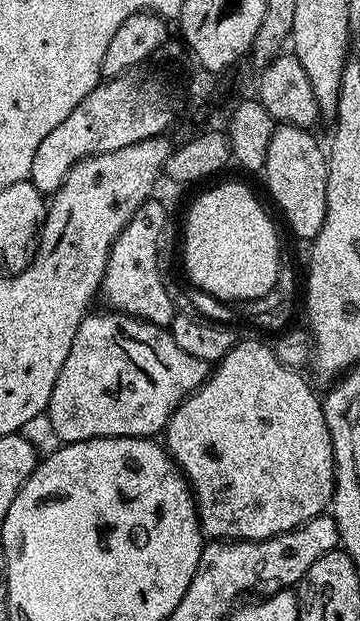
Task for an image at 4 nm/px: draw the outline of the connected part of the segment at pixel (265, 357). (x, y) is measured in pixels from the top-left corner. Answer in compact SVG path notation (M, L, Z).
M245 339L238 340L237 344L233 346L231 351L227 351L227 355L222 361L216 362L212 366L209 378L198 387L191 396L182 403L179 408L171 415L171 419L165 424L163 430L163 444L169 451L169 456L173 458L173 464L184 474L186 481L189 483L190 489L193 490L193 500L197 504L197 519L201 523L201 532L206 538L216 539L219 541L262 541L263 539L271 539L278 537L284 533L289 533L293 529L300 527L304 521L311 520L312 517L322 516L330 508L333 499L333 444L331 443L331 435L327 431L327 419L325 418L325 411L323 408L322 398L317 397L317 393L308 385L307 382L301 378L302 374L295 369L289 369L283 363L279 363L279 359L273 354L272 348L268 344L264 345L261 341L245 341Z

